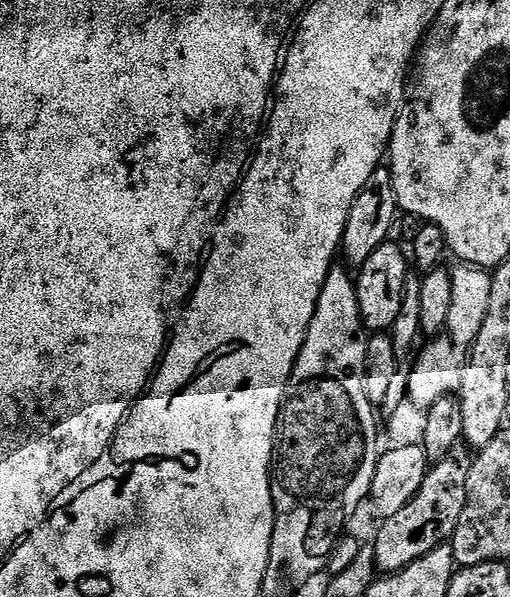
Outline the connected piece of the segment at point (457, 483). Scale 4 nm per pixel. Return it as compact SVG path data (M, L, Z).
M463 444L456 445L454 451L446 455L446 459L435 462L429 468L414 499L410 499L410 503L406 503L406 507L402 507L398 515L387 518L380 525L374 544L376 568L381 574L387 575L405 569L438 546L451 542L458 527L458 519L462 519L462 507L466 507L466 479L470 479L472 459L473 454Z

